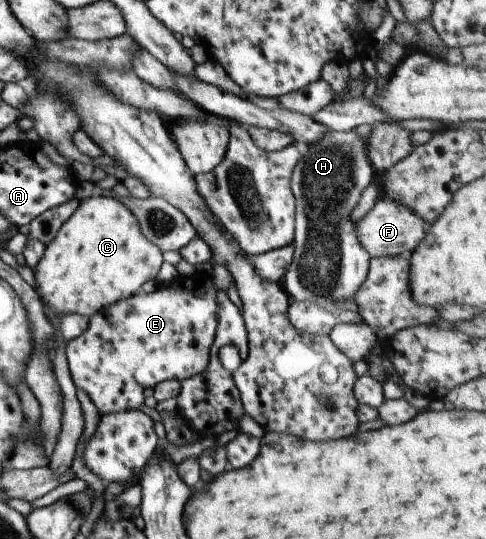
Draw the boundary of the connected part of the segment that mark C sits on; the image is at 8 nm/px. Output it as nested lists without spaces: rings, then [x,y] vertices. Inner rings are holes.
[[[110,196],[88,197],[80,201],[79,208],[47,244],[43,258],[33,268],[33,276],[37,282],[35,290],[41,302],[47,304],[47,308],[51,308],[55,316],[60,318],[65,314],[79,314],[91,318],[105,306],[135,296],[145,282],[155,280],[163,263],[162,250],[145,238],[137,217],[127,206]]]

